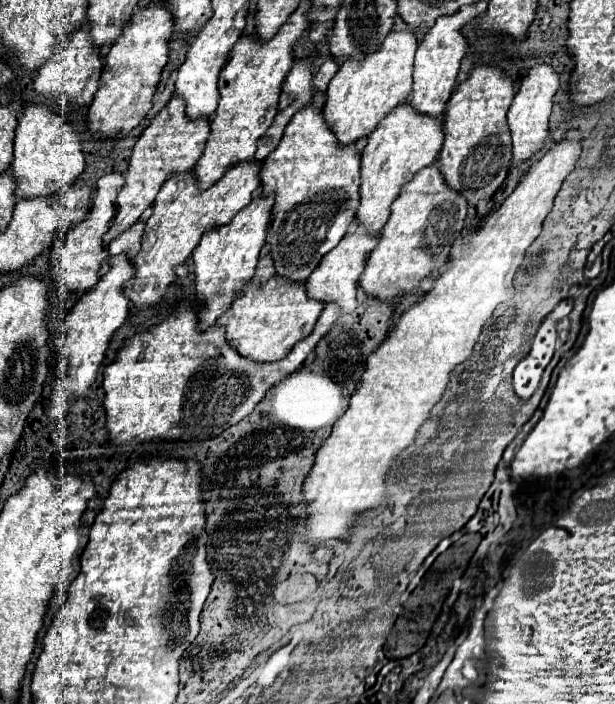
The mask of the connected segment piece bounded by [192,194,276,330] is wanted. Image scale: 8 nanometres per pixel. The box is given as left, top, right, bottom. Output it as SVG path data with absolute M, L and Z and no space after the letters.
M274 194L256 196L248 206L244 206L226 226L216 226L208 230L192 258L196 264L196 296L204 304L200 310L200 328L208 328L216 318L226 312L234 296L238 296L242 282L254 276L254 268L262 246L266 244L266 232L270 224L270 212L274 206Z

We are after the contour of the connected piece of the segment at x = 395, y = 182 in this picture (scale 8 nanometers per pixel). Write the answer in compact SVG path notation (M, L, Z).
M408 100L390 110L388 116L368 136L368 144L362 152L362 184L360 184L360 208L356 218L370 232L380 232L390 216L392 200L400 194L400 188L412 180L412 176L424 166L432 164L444 142L444 118L434 118L418 112Z

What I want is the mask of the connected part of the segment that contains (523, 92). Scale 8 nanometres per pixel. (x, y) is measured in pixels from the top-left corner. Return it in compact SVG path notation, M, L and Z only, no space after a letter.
M546 62L532 66L528 70L526 78L522 80L522 84L512 100L512 106L508 110L508 126L510 126L510 134L512 134L512 152L514 152L512 162L514 164L524 162L526 158L536 154L544 146L544 140L548 138L548 118L552 112L552 98L558 88L560 88L558 72Z

